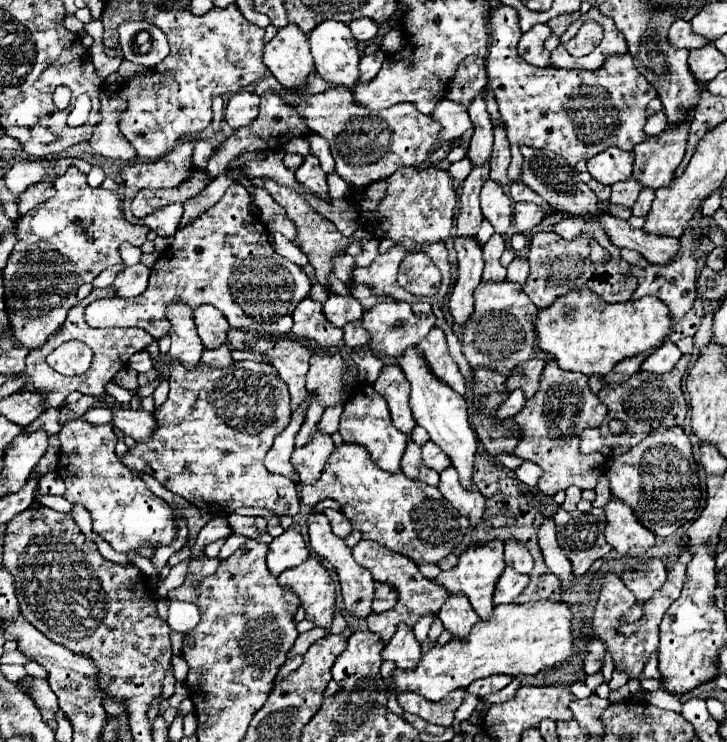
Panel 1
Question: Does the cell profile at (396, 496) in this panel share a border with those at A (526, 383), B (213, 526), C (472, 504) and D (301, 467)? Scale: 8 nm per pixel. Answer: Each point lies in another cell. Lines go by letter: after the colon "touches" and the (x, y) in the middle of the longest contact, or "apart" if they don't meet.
A: apart
B: apart
C: touches (453, 505)
D: touches (321, 470)

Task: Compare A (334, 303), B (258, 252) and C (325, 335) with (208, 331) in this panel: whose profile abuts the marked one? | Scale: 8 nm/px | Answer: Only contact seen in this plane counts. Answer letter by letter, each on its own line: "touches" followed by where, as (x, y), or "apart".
A: apart
B: touches (218, 310)
C: apart

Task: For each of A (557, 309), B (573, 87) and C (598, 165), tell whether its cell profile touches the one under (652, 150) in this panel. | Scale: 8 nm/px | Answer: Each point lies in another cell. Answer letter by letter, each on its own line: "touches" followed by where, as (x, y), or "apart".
A: apart
B: touches (639, 142)
C: touches (633, 162)

